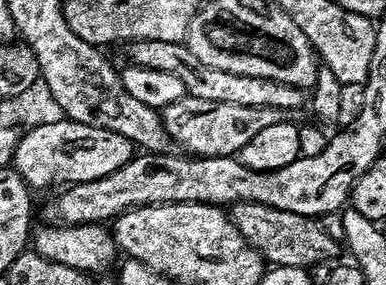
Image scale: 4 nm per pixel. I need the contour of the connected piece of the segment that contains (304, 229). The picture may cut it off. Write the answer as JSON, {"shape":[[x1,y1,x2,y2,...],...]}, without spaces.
{"shape":[[254,202,232,203,231,217,233,227,260,252,266,263,273,266,313,268,316,262,337,254,338,239,331,237,318,219,299,216,295,212,283,212,279,208,267,208,267,204]]}

